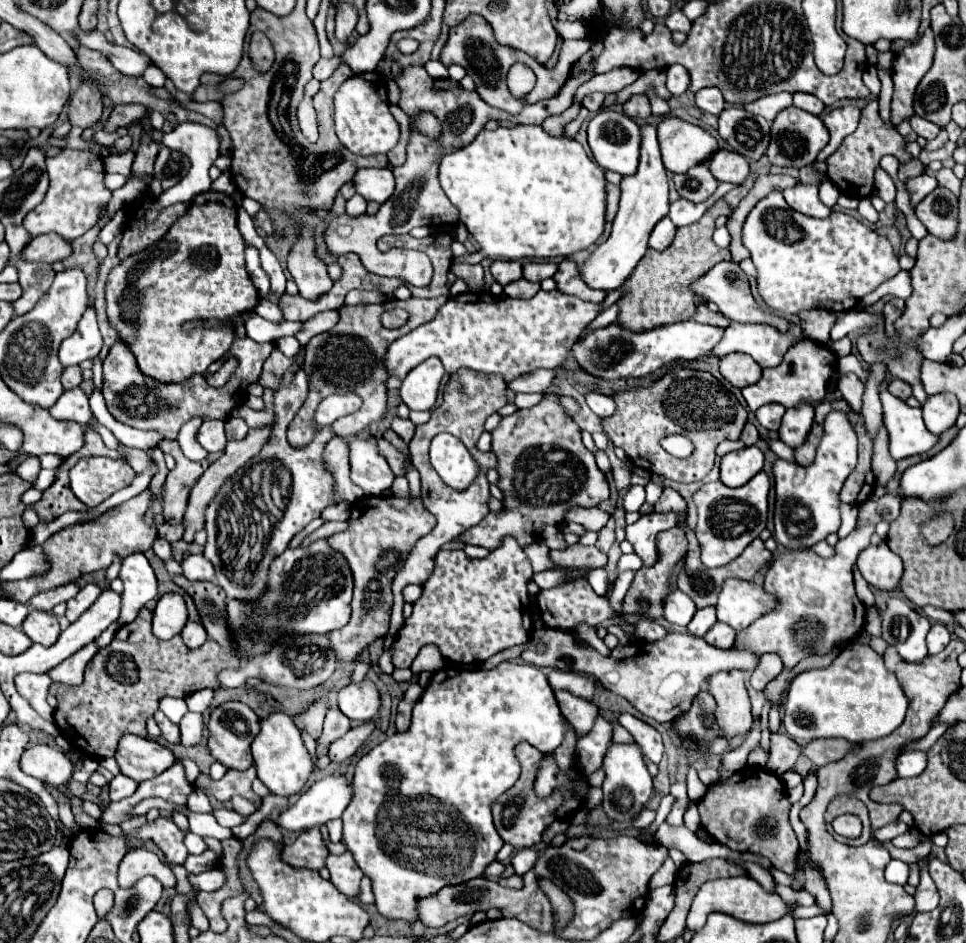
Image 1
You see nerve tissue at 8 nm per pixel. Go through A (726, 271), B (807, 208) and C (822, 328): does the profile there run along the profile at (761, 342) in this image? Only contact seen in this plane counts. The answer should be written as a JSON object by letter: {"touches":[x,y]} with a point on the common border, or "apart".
{"A":{"touches":[762,324]},"B":"apart","C":{"touches":[802,331]}}

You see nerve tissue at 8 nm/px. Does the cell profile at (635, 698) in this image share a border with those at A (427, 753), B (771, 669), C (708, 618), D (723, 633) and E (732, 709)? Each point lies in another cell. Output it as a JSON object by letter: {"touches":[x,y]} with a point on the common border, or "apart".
{"A":{"touches":[530,663]},"B":{"touches":[756,665]},"C":{"touches":[693,634]},"D":{"touches":[715,646]},"E":{"touches":[726,670]}}

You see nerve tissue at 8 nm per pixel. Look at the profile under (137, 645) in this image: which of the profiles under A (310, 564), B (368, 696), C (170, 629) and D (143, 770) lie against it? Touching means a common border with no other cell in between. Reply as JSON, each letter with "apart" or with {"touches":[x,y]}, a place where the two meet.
{"A":{"touches":[236,656]},"B":"apart","C":{"touches":[154,633]},"D":{"touches":[123,736]}}

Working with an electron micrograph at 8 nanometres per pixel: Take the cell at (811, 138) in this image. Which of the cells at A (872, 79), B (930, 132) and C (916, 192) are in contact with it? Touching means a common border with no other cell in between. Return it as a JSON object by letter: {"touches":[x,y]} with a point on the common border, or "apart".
{"A":"apart","B":"apart","C":"apart"}

